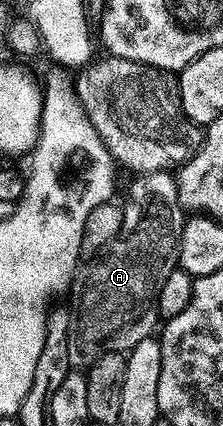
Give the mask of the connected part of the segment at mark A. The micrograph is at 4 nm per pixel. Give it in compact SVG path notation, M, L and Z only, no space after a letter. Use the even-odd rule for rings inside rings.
M170 171L145 172L134 177L127 192L127 204L122 205L121 230L94 256L78 269L69 288L69 362L72 369L88 370L111 352L129 353L137 342L152 335L160 327L159 299L165 278L179 267L179 243L183 233L185 209L179 200L179 181Z

